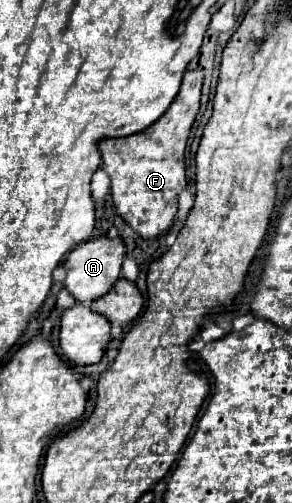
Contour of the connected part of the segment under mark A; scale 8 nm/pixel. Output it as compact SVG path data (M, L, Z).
M106 236L92 238L88 242L80 244L80 248L74 248L68 254L66 262L62 264L66 270L64 288L74 296L76 302L90 304L96 298L104 296L104 292L108 292L120 280L122 260L124 260L124 242L120 238L116 238L116 240L110 240Z

